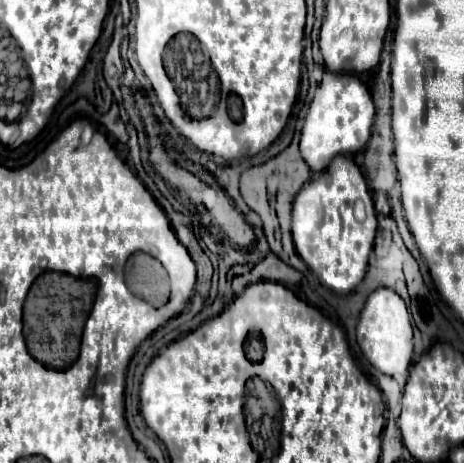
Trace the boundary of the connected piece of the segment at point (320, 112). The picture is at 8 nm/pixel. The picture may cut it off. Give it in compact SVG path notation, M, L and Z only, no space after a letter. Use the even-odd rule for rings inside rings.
M325 73L323 83L317 87L305 117L299 151L311 171L323 171L335 155L353 155L365 147L371 137L373 125L373 99L367 87L351 73Z

